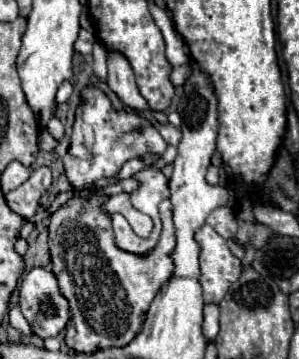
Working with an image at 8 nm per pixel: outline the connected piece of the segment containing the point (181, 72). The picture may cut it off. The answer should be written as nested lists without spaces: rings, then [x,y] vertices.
[[[182,65],[182,67],[176,67],[172,73],[170,73],[170,79],[172,79],[172,85],[174,87],[180,87],[184,81],[186,81],[186,77],[190,75],[190,67],[188,65]]]

